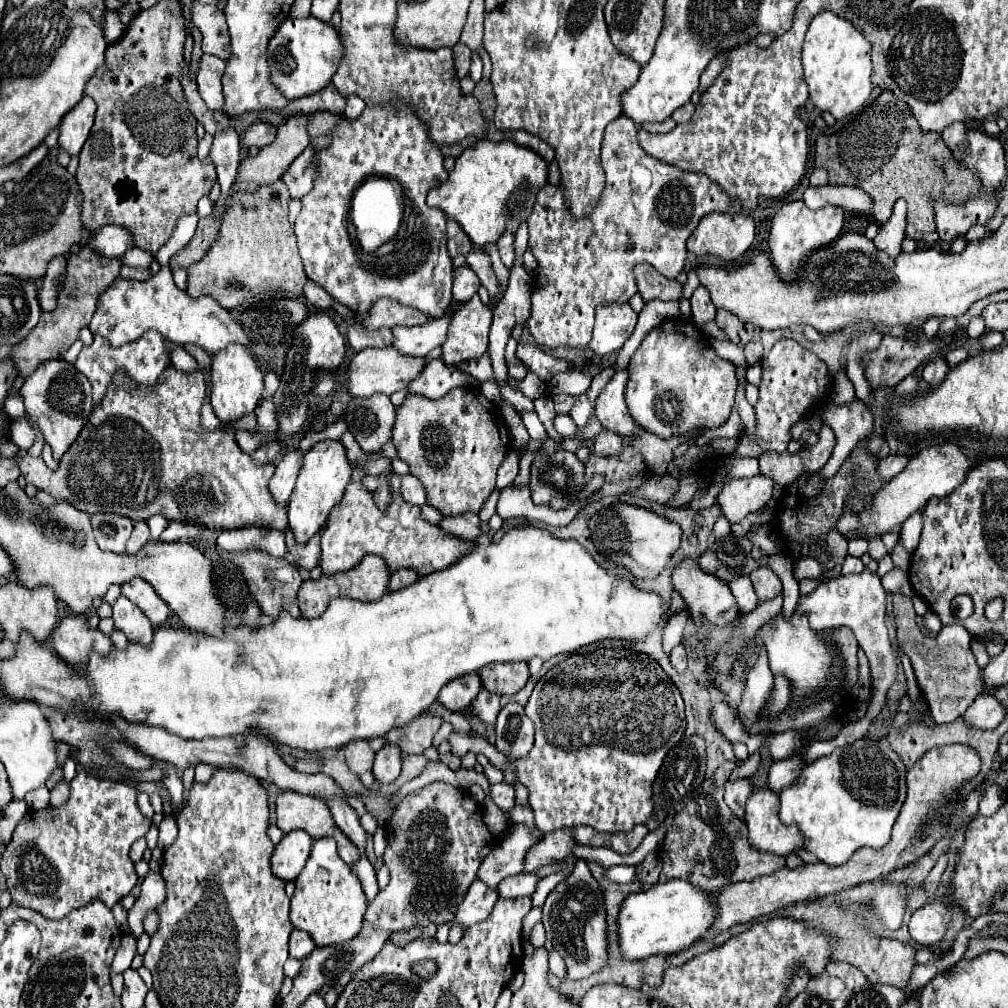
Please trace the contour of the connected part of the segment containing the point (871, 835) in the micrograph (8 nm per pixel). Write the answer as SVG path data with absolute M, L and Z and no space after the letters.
M862 738L852 746L836 748L832 754L818 758L802 770L802 776L794 784L780 792L780 820L784 824L796 824L804 836L804 850L814 854L820 862L838 866L844 864L856 848L870 846L882 848L890 840L892 826L902 810L906 798L906 768L902 760L884 742L872 742Z

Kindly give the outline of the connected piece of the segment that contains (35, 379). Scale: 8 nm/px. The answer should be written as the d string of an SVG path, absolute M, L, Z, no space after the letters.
M50 360L40 364L36 372L26 378L20 394L26 404L26 414L40 426L46 442L52 446L54 458L60 460L90 418L94 406L90 382L72 364L66 364L64 360Z

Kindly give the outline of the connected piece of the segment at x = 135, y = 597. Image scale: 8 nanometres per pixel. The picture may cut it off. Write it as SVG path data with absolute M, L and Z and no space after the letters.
M134 578L126 584L122 584L122 596L126 596L130 602L134 602L152 620L154 626L164 624L168 620L170 608L154 592L154 588L148 582L144 582L142 578Z

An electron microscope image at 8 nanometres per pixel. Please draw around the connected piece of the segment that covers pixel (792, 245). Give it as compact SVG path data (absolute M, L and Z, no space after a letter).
M802 200L788 202L786 206L782 206L780 212L772 218L770 238L768 238L770 258L776 266L778 276L784 282L796 282L798 276L802 274L810 254L816 252L818 248L824 248L830 242L834 242L840 236L842 224L844 224L844 212L834 206L826 206L822 210L810 210L810 208L806 208L806 204Z

